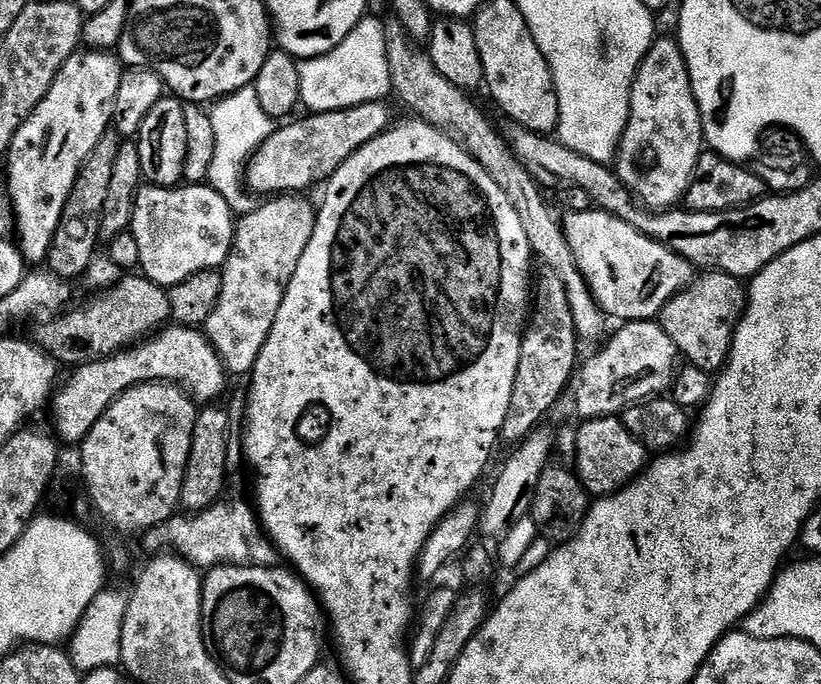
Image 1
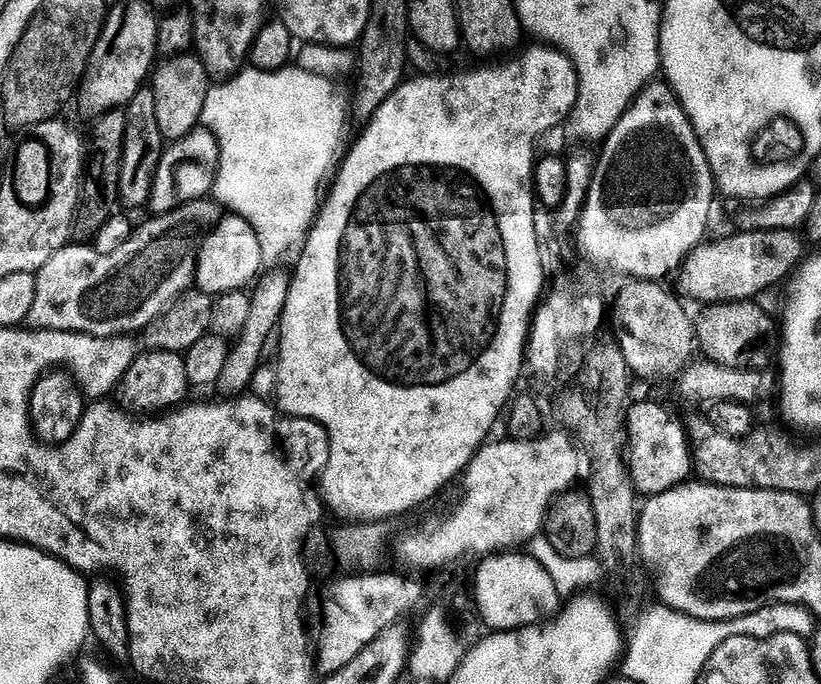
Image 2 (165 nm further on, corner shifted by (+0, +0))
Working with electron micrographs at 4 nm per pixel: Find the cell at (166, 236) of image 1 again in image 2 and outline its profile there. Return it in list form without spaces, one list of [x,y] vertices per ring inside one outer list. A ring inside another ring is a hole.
[[[225,215],[205,235],[204,242],[200,245],[200,258],[196,261],[195,287],[207,292],[213,298],[247,289],[261,275],[260,263],[264,260],[263,251],[265,252],[265,249],[260,239],[256,237],[256,231],[241,216]]]

